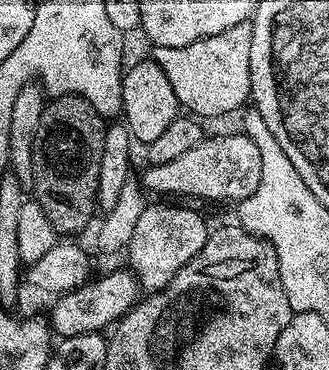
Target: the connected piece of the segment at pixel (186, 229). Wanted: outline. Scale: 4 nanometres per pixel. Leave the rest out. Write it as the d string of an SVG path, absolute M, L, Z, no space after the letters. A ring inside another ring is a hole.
M152 201L142 209L134 235L126 248L127 266L145 292L161 291L206 245L210 226L192 207L179 207L176 201ZM156 202L156 203L152 203ZM172 202L172 203L166 203Z

